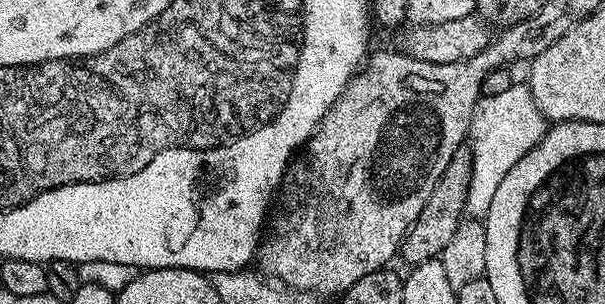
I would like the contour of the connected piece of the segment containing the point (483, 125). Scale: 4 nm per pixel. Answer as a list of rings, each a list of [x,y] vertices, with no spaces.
[[[513,83],[495,96],[480,96],[475,104],[469,130],[469,176],[465,182],[465,209],[472,218],[479,219],[487,214],[493,194],[501,187],[501,179],[509,175],[513,163],[520,161],[539,142],[540,134],[527,130],[535,117],[535,102],[523,83]]]

